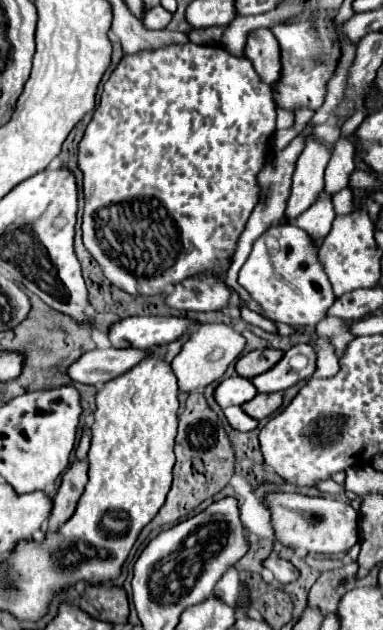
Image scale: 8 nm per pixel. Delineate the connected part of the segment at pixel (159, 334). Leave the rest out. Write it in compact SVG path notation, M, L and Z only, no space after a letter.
M126 317L108 329L108 339L116 349L148 349L168 345L188 331L190 321L182 317Z

